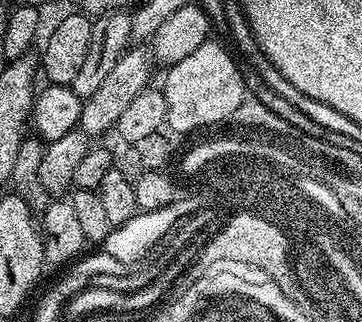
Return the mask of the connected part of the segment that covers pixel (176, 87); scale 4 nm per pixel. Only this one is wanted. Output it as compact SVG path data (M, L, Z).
M215 41L198 45L194 53L167 68L165 75L168 76L162 82L162 90L166 99L166 123L176 133L194 133L197 123L224 121L246 100L244 75L239 65L232 60L231 53Z

